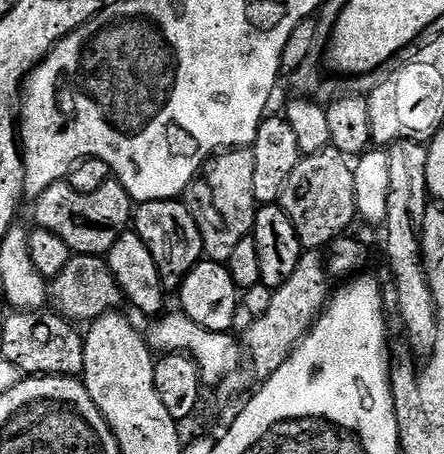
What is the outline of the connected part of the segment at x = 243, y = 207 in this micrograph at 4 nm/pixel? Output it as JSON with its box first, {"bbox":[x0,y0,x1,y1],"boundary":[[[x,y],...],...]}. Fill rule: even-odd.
{"bbox":[184,148,256,262],"boundary":[[[249,148],[228,149],[215,153],[209,159],[203,160],[202,168],[194,175],[194,180],[186,188],[184,200],[192,219],[196,219],[202,240],[202,252],[211,261],[229,262],[229,257],[242,245],[242,240],[251,236],[254,228],[254,210],[256,202],[252,191],[252,171],[254,170],[254,155]]]}

